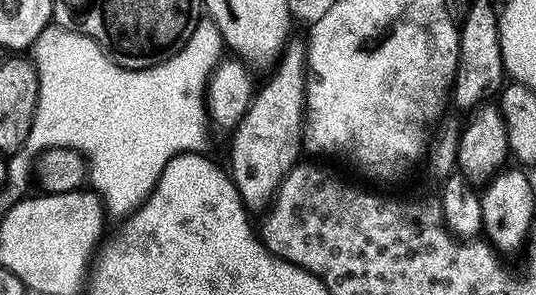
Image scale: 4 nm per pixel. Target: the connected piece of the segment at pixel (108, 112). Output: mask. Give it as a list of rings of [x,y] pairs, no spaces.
[[[201,19],[188,42],[173,57],[149,64],[147,69],[128,69],[101,42],[83,31],[71,33],[60,25],[63,24],[48,24],[30,47],[40,86],[36,114],[24,149],[32,155],[54,147],[76,149],[88,162],[91,192],[100,198],[107,216],[126,219],[152,194],[170,159],[178,153],[194,153],[205,148],[210,126],[206,90],[209,77],[225,56],[224,40],[215,23]]]

